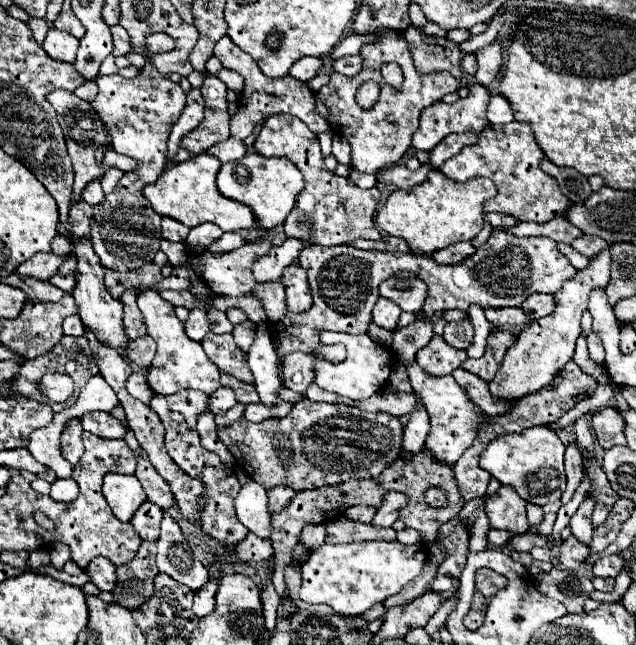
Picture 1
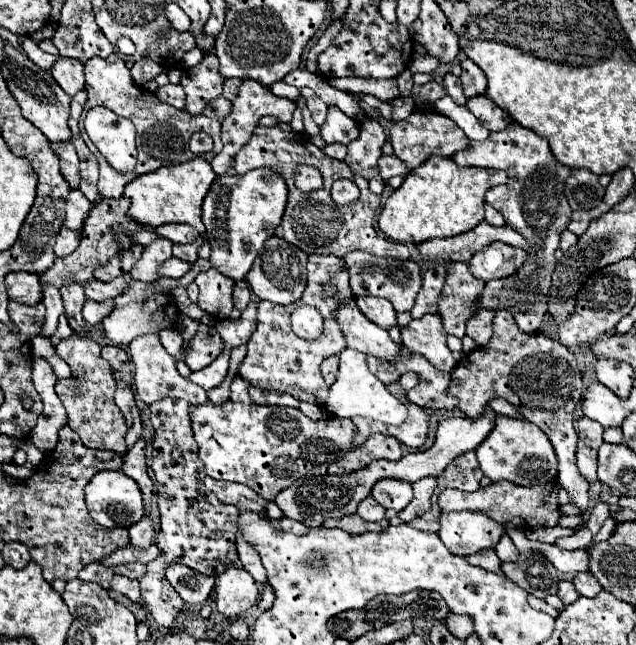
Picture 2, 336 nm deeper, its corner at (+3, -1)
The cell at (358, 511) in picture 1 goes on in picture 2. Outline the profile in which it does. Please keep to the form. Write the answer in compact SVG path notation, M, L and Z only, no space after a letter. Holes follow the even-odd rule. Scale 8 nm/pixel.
M367 497L359 503L359 509L357 509L357 515L361 519L367 519L367 521L381 521L385 517L385 509L373 499L373 497Z

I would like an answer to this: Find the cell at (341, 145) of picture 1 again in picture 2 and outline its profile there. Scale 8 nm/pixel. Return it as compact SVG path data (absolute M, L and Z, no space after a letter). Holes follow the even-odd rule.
M339 143L325 145L321 151L323 151L325 155L329 155L329 157L333 157L333 159L345 159L345 155L347 155L347 147L345 147L345 145L339 145Z

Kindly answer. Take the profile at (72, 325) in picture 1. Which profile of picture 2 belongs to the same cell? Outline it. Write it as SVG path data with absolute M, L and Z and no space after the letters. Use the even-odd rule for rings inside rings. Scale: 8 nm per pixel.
M61 315L61 317L59 317L57 331L55 331L55 333L53 333L53 337L51 337L53 345L57 345L65 335L71 335L71 333L73 333L73 331L71 331L71 327L69 327L69 323L67 323L67 317L65 317L65 315Z

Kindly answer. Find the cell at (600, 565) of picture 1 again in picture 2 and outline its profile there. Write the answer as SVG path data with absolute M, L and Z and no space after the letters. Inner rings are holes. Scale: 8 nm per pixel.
M577 573L573 577L573 585L575 585L577 593L583 597L595 597L603 589L591 573Z

